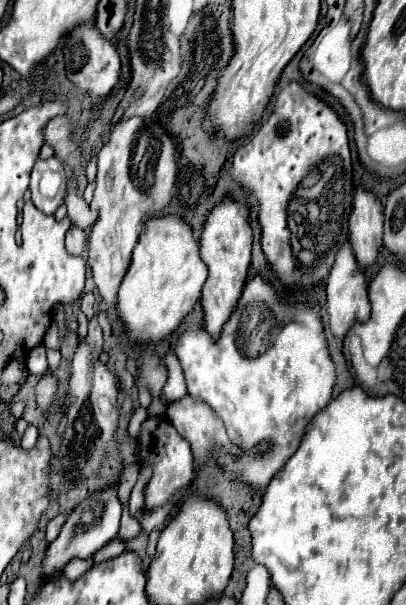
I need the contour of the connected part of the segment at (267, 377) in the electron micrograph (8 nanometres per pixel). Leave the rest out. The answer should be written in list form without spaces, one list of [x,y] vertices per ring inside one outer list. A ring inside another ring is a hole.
[[[254,276],[246,282],[242,298],[232,312],[230,320],[224,324],[222,336],[218,342],[210,338],[210,334],[200,324],[190,324],[184,336],[176,344],[176,356],[184,368],[184,378],[188,386],[188,394],[204,400],[220,414],[229,435],[236,435],[242,440],[240,448],[244,450],[244,458],[236,460],[236,466],[230,466],[230,458],[222,458],[222,472],[232,482],[242,482],[254,488],[266,488],[276,470],[296,452],[300,446],[300,438],[304,434],[304,426],[308,426],[308,418],[320,412],[332,400],[332,388],[336,380],[334,362],[328,354],[328,342],[324,336],[324,326],[320,320],[320,308],[312,306],[286,306],[278,300],[276,292],[264,278]],[[258,444],[268,444],[268,452],[250,454],[248,450]]]

